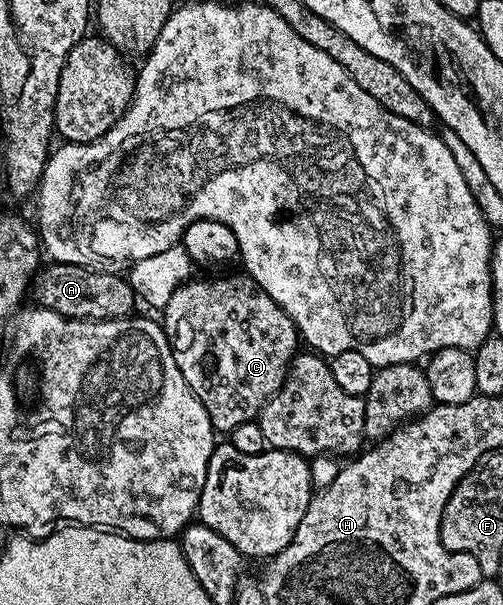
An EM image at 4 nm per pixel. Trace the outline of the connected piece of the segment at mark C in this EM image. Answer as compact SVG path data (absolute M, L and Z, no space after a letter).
M239 276L212 277L209 281L189 279L177 287L162 310L164 333L168 336L174 363L178 363L182 379L186 379L190 391L198 395L202 407L206 407L206 415L210 415L212 428L220 435L231 434L233 429L242 427L242 423L259 418L265 403L288 378L292 359L298 352L296 344L302 341L290 315L258 287L253 277Z

